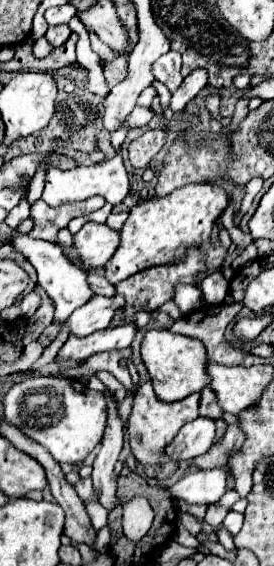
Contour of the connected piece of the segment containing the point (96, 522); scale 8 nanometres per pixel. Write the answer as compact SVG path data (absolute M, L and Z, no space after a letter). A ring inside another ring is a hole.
M84 502L91 524L96 531L99 531L108 523L108 511L98 502Z

